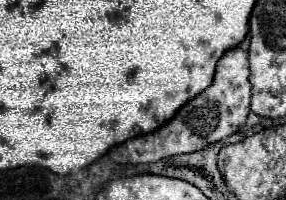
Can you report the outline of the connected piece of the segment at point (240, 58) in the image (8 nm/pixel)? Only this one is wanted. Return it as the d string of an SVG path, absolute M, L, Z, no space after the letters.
M233 48L219 60L211 86L203 90L195 100L187 102L171 122L167 122L155 134L137 136L121 146L115 146L109 152L109 158L119 164L151 164L167 156L203 150L205 146L235 134L245 124L249 114L249 102L251 102L251 86L249 86L247 52L241 48Z

